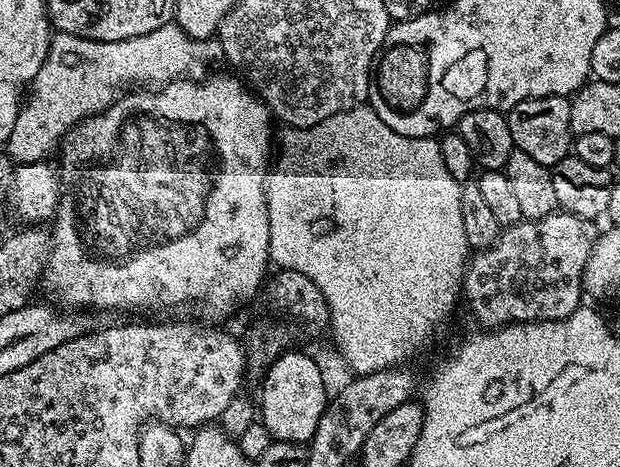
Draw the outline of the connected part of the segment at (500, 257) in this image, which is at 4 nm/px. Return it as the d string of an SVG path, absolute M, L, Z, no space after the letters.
M557 211L538 221L507 226L488 249L477 252L464 270L463 300L484 327L517 321L561 321L581 308L584 268L597 241L593 222Z

